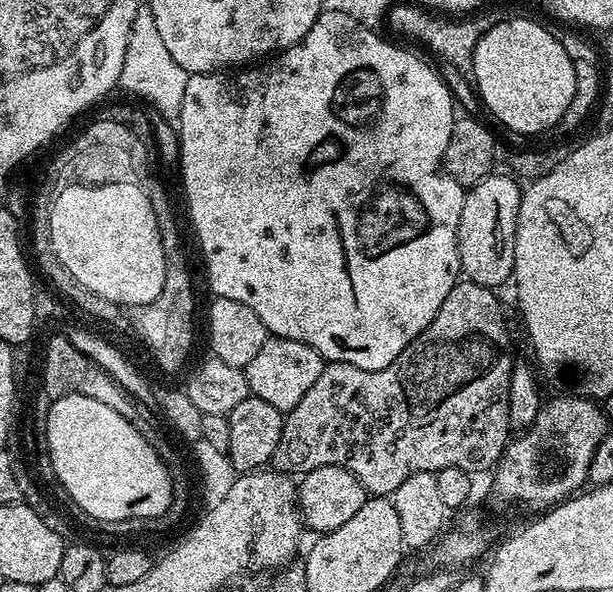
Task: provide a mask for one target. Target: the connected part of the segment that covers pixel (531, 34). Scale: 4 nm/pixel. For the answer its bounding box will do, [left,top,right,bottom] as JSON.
[471,17,575,134]

